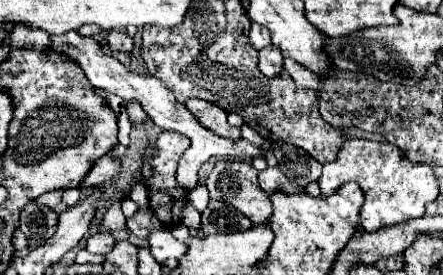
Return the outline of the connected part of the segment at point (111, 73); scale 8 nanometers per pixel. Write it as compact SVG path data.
M69 31L65 35L51 35L51 49L57 51L57 53L63 53L67 55L71 61L79 63L79 67L83 69L85 77L89 79L89 83L93 87L99 87L99 89L105 89L109 93L115 93L119 95L121 99L125 101L139 101L141 107L145 109L145 113L153 119L153 123L165 131L177 131L177 133L183 133L185 137L191 139L191 147L193 147L193 153L195 155L183 155L179 159L179 171L177 171L177 181L183 185L183 187L189 187L193 189L197 185L197 171L199 167L209 159L209 157L215 157L215 155L221 155L221 157L233 157L233 159L251 159L251 157L257 157L257 155L263 155L263 149L251 145L249 141L245 139L237 139L237 141L231 141L231 139L225 139L225 137L219 137L219 135L213 135L213 131L209 131L207 127L203 127L195 117L193 113L189 113L189 109L183 107L183 103L179 103L175 99L175 95L165 89L165 85L157 79L157 77L151 77L151 75L139 75L139 73L131 73L129 69L125 69L115 57L107 57L103 51L101 51L101 45L91 39L91 37L83 37L79 35L79 31Z

